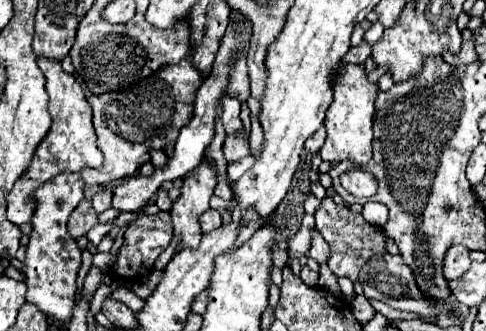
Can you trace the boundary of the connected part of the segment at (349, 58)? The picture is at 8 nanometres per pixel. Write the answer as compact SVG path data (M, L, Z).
M362 40L360 46L352 46L352 48L348 50L348 54L342 58L342 62L344 62L344 64L364 64L370 54L372 54L370 44Z

